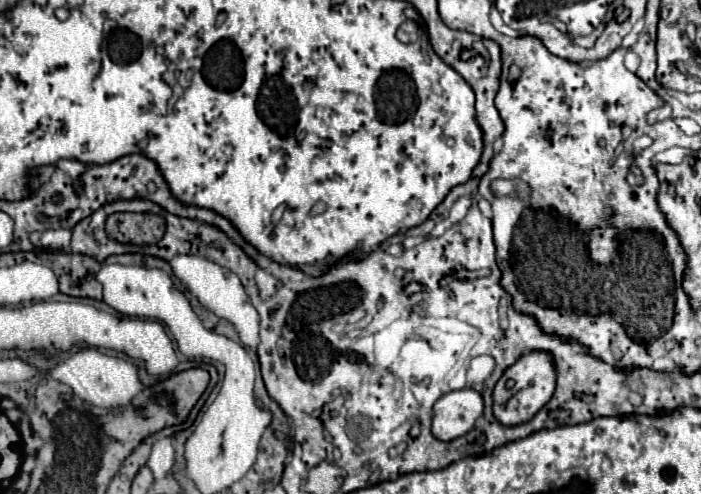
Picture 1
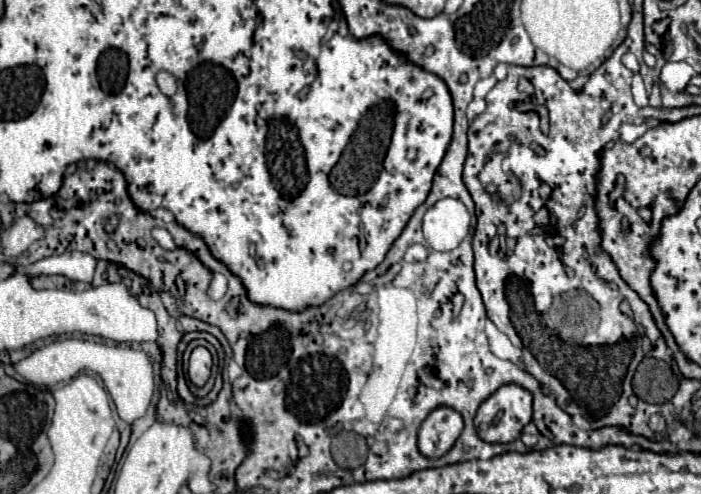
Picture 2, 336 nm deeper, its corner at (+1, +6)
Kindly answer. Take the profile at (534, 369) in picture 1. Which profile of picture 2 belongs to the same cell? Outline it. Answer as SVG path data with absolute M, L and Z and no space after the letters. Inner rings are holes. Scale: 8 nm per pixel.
M507 383L489 395L475 415L475 429L487 443L515 441L531 421L533 395L517 383Z

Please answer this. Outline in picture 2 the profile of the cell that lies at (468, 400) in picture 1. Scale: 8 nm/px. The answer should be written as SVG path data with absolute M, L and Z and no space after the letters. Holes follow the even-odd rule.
M441 405L433 409L419 427L419 451L437 459L445 455L463 431L463 417L453 407Z

